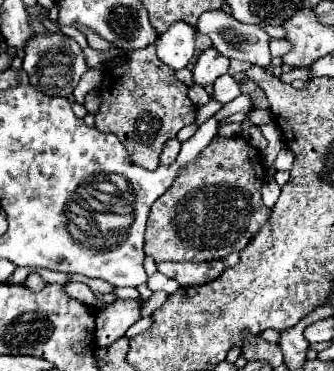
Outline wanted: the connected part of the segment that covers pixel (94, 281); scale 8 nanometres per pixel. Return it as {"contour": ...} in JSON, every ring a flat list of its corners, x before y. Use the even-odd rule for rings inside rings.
{"contour":[[73,274,71,276,71,281,73,282,82,282,89,286,93,292,101,293,101,294,107,294,113,291,114,286,109,284,108,282,105,282,104,280,101,280,99,278,89,278,84,275,80,274]]}

